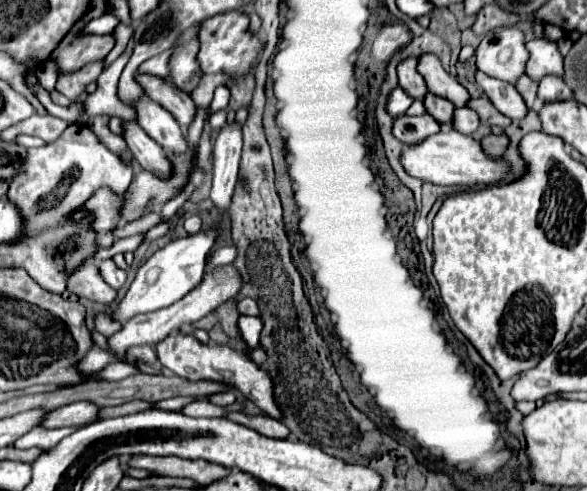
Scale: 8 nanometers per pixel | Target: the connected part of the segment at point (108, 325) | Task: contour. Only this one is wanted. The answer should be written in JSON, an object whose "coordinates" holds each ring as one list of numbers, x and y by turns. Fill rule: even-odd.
{"coordinates":[[97,314,95,326,97,326,97,332,101,332,103,336,111,336,113,332,117,332,121,328,121,324,111,320,111,314]]}

